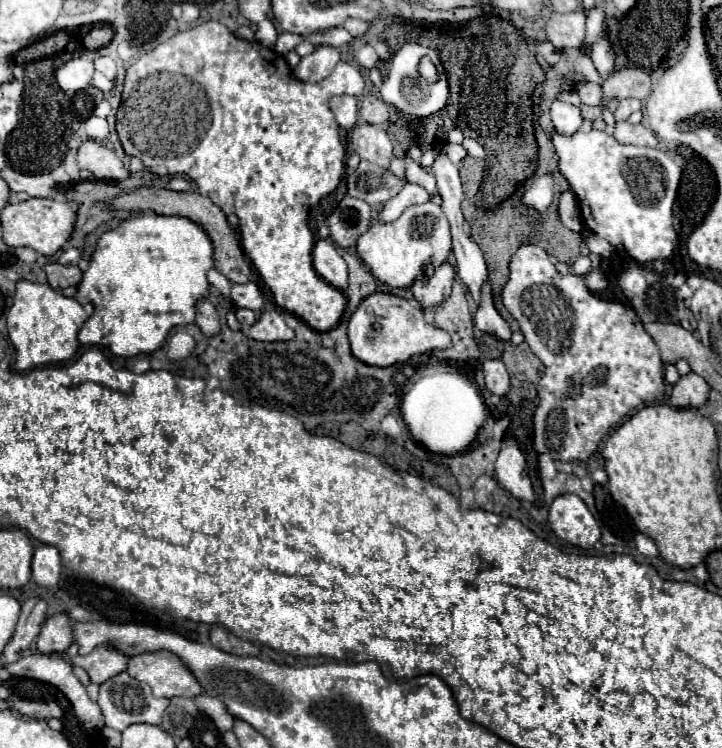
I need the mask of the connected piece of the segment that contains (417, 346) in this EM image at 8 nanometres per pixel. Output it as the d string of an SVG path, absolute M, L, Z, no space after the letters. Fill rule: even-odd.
M374 292L368 298L364 298L360 302L360 306L356 308L356 312L350 318L348 324L348 342L350 342L350 352L356 360L368 364L368 366L378 366L378 368L388 368L394 364L402 364L408 358L416 356L416 354L424 354L424 352L432 352L432 350L446 350L450 348L452 340L450 334L442 328L436 328L434 324L428 324L424 320L422 308L414 308L408 300L394 296L394 294L382 294L382 292ZM376 306L384 310L392 310L388 312L390 318L376 318Z

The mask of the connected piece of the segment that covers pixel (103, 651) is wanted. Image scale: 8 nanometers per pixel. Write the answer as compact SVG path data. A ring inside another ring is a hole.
M100 646L100 650L94 650L88 656L76 656L74 664L88 672L92 684L102 684L112 676L124 672L128 658L124 658L118 650Z

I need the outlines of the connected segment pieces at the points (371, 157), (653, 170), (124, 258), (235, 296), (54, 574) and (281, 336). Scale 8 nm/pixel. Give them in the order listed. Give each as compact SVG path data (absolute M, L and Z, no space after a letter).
M360 124L350 132L348 144L362 160L374 162L386 170L390 168L390 160L394 158L394 154L392 154L392 142L384 128L372 124Z
M552 130L550 138L558 154L558 172L568 180L570 190L576 194L588 230L608 240L610 246L626 250L634 260L642 264L664 260L672 254L678 242L672 224L672 204L676 200L676 190L682 176L682 164L676 158L672 158L664 150L620 144L614 136L608 136L604 130L592 130L592 132L578 130L576 134L570 136Z
M144 212L136 218L120 222L114 230L100 236L96 250L88 262L78 284L76 300L80 304L92 302L94 314L84 322L78 332L82 344L108 348L116 356L140 356L162 348L168 332L174 326L194 324L196 302L210 294L206 280L208 270L214 268L214 246L202 226L184 216L164 216L156 212Z
M254 282L234 284L232 286L232 302L238 308L248 308L254 312L260 312L264 308L264 298L262 298L262 294Z
M40 546L32 558L32 580L38 586L56 586L60 578L60 554L54 546Z
M264 312L254 326L250 326L248 336L264 342L284 342L294 338L294 330L286 324L280 312Z

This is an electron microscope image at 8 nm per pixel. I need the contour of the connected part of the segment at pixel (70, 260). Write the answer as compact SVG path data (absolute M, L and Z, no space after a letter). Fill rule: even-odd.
M66 248L64 252L62 252L62 256L58 258L58 262L60 264L64 264L64 266L76 266L78 262L80 262L80 252L76 250L76 248Z

